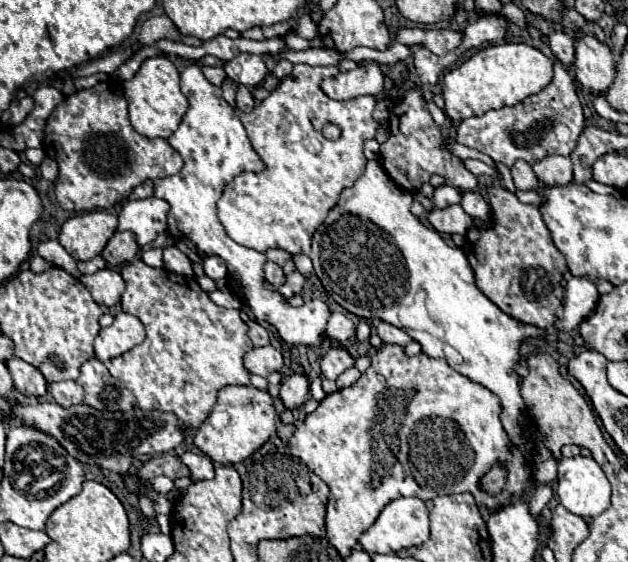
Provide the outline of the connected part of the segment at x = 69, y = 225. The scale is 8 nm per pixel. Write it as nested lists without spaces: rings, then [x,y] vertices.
[[[88,211],[70,217],[58,235],[58,241],[76,261],[90,261],[102,253],[118,227],[118,217],[108,211]]]

